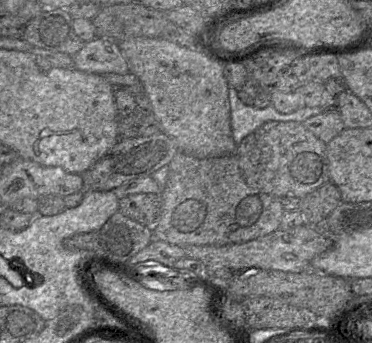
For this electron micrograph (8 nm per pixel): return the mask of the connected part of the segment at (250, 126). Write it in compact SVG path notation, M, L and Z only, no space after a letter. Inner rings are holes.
M229 87L228 94L231 130L237 145L249 134L269 121L303 123L306 119L324 111L319 107L302 107L292 113L282 114L271 104L264 109L245 105L238 97L237 89L233 87Z

